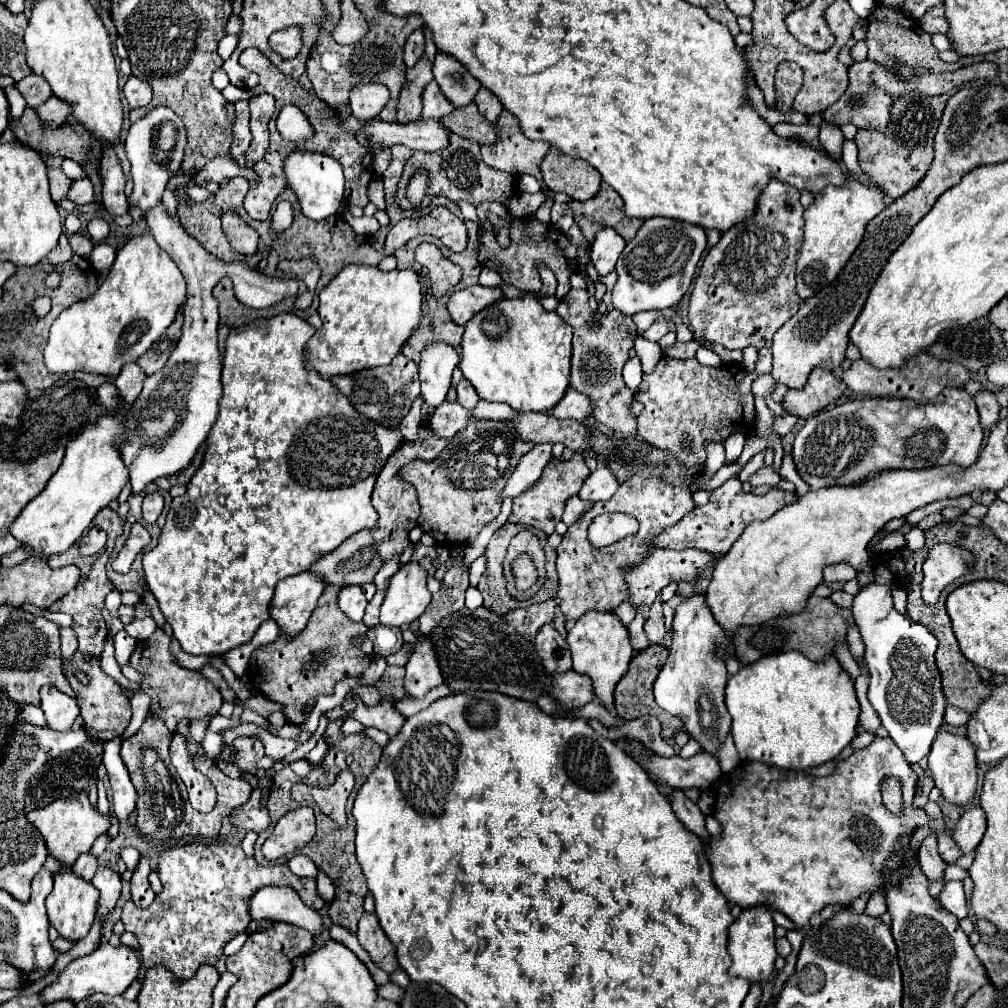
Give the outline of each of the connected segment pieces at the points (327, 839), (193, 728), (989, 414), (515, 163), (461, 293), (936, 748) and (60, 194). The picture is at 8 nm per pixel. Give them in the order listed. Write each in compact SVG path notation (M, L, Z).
M349 811L349 825L343 829L327 829L325 825L329 817L325 817L323 813L315 813L315 819L317 819L317 833L309 841L309 845L303 847L303 855L307 855L321 871L325 871L333 881L337 881L337 895L331 901L329 917L333 919L333 923L355 933L357 921L363 915L363 897L369 891L361 865L355 857L355 819Z
M207 716L200 720L193 720L190 724L190 733L192 737L199 743L203 741L203 737L205 736L205 731L208 728L208 725L211 721L212 717Z
M983 389L983 391L979 391L979 393L973 395L973 401L977 403L983 429L993 427L997 423L997 419L999 419L999 403L997 403L995 395L991 391Z
M503 111L495 121L497 141L493 145L481 145L481 157L489 167L499 171L507 171L511 175L533 175L541 183L539 161L545 157L547 149L551 147L547 141L531 141L527 139L515 117Z
M465 287L449 297L447 311L457 325L465 325L475 313L479 313L479 309L485 309L491 301L499 301L499 297L503 297L503 293L497 287Z
M937 733L929 751L929 769L935 779L935 787L941 791L943 799L951 805L967 805L975 799L977 791L977 761L971 743L965 737L953 733Z
M51 165L47 167L47 175L49 175L49 185L51 185L51 197L57 203L59 199L67 197L67 189L69 189L71 179L65 177L65 173L59 167L51 167Z

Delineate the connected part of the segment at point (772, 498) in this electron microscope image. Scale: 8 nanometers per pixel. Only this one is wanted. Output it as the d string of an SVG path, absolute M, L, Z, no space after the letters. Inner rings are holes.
M737 477L725 481L719 489L713 489L709 495L709 503L695 507L693 511L689 511L677 525L671 525L667 529L663 529L663 533L659 537L655 537L649 545L651 547L667 547L667 549L701 549L707 553L717 553L717 555L725 555L733 541L729 539L737 539L745 525L749 525L751 521L757 519L767 519L773 513L777 513L781 507L791 505L797 499L795 493L789 491L779 491L779 489L771 489L765 495L753 495L753 493L745 493L741 489L741 481Z

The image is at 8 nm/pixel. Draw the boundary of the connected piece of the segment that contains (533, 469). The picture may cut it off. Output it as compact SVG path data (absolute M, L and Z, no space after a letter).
M537 443L527 455L521 457L513 475L505 483L499 499L503 501L505 497L517 497L525 489L529 489L539 479L539 475L543 471L543 465L547 465L549 459L551 459L551 445Z

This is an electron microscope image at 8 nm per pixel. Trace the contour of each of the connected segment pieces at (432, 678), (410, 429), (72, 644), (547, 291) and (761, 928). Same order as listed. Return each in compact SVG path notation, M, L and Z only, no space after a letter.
M431 639L415 641L415 651L405 665L405 691L409 697L425 697L425 693L437 685L441 685L445 679L441 675L435 647Z
M421 397L415 399L415 405L407 413L407 417L401 421L401 433L403 433L407 443L413 443L417 439L417 435L419 435L419 427L421 427L421 413L419 413L419 409L421 409L421 403L423 403Z
M61 627L61 653L63 653L63 659L69 661L71 655L75 653L75 649L77 649L75 631L71 627Z
M539 263L537 265L537 271L539 271L539 275L541 275L541 281L543 281L543 287L541 287L541 295L545 297L545 295L555 295L555 287L557 287L557 283L555 283L555 275L553 275L553 271L547 267L547 265L543 265L543 263Z
M755 905L749 909L743 909L741 915L729 925L729 941L727 951L733 959L733 965L729 969L731 975L739 975L749 979L751 983L763 983L767 981L775 971L775 923L771 919L771 909L767 905Z

